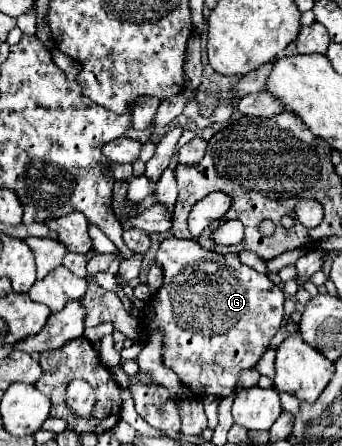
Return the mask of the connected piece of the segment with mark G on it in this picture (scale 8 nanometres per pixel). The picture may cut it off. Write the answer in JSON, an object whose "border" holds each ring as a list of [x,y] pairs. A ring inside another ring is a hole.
{"border":[[[172,236],[172,238],[162,240],[162,244],[160,244],[160,248],[158,248],[158,252],[156,252],[156,264],[162,268],[164,280],[162,280],[162,286],[158,288],[158,292],[152,294],[150,300],[148,300],[148,306],[150,306],[152,310],[150,310],[148,318],[142,321],[145,331],[148,335],[154,334],[154,332],[160,332],[160,334],[162,334],[162,362],[164,362],[164,366],[170,368],[170,370],[174,370],[174,372],[178,374],[180,382],[182,382],[184,386],[188,386],[188,388],[194,392],[196,398],[206,398],[206,396],[226,398],[228,394],[232,394],[232,392],[236,390],[236,382],[238,382],[240,372],[246,370],[246,368],[254,368],[254,366],[256,366],[256,362],[262,358],[266,346],[270,344],[270,338],[280,330],[280,324],[282,324],[282,320],[284,320],[284,292],[282,292],[282,288],[280,288],[278,284],[274,284],[266,274],[260,274],[260,272],[252,270],[250,266],[242,264],[242,262],[238,260],[238,254],[218,254],[218,252],[206,250],[206,248],[202,248],[202,246],[198,244],[196,238],[180,240],[180,238],[174,238],[174,236]],[[202,276],[206,276],[206,278],[208,278],[208,276],[218,276],[218,280],[208,280],[208,282],[216,282],[216,288],[204,288],[204,290],[202,290],[202,286],[200,286],[200,278],[202,278]]]}

